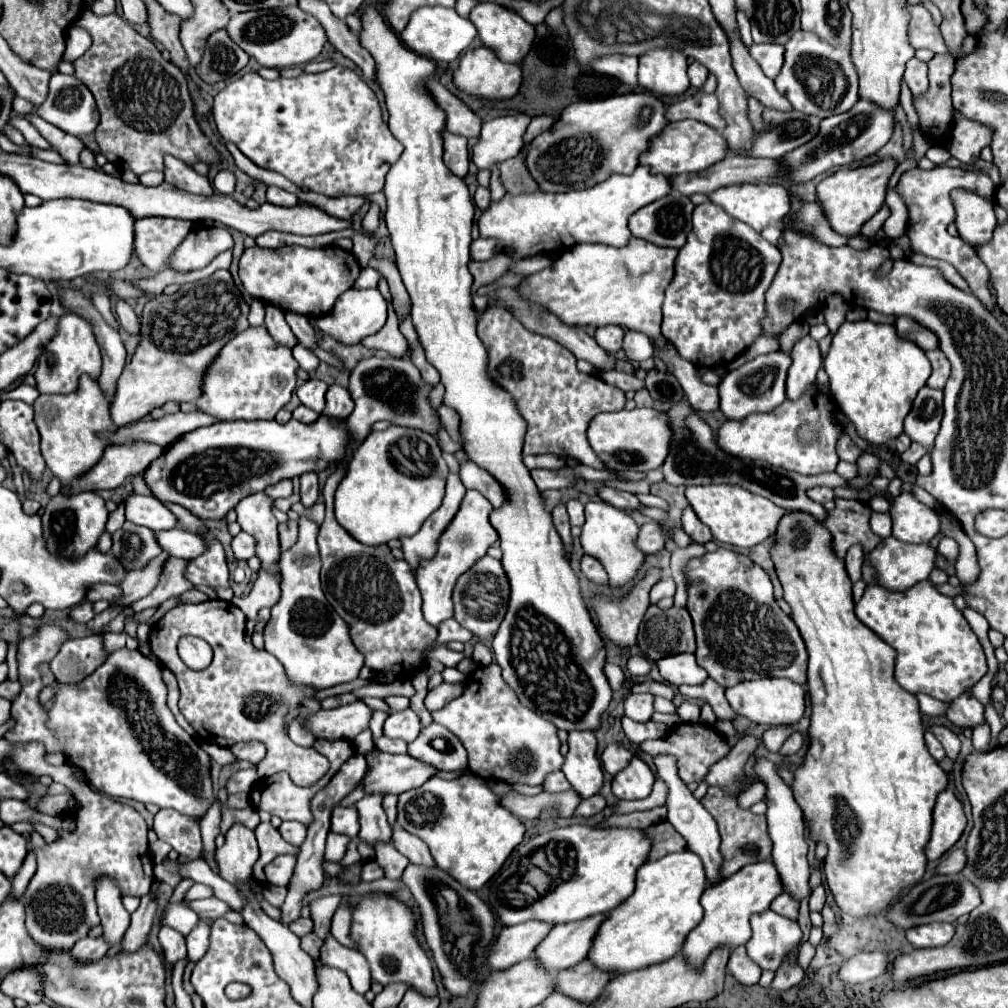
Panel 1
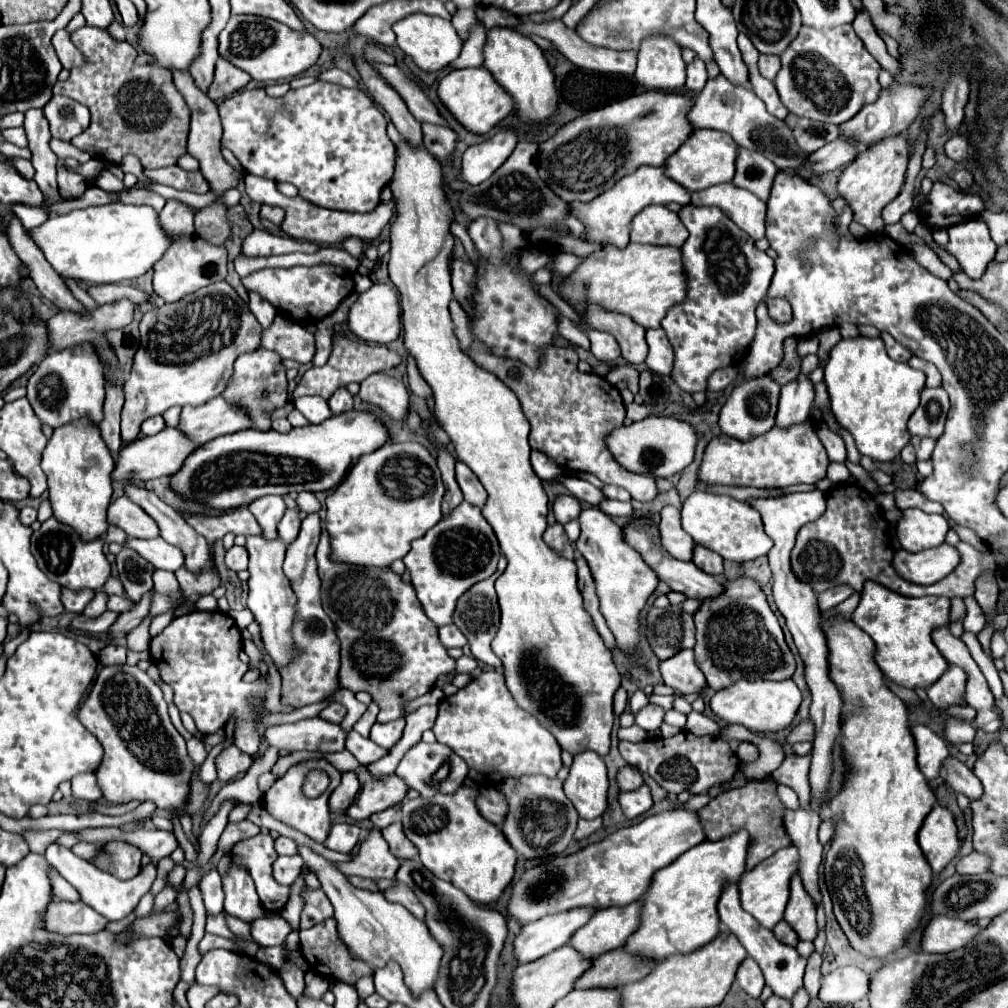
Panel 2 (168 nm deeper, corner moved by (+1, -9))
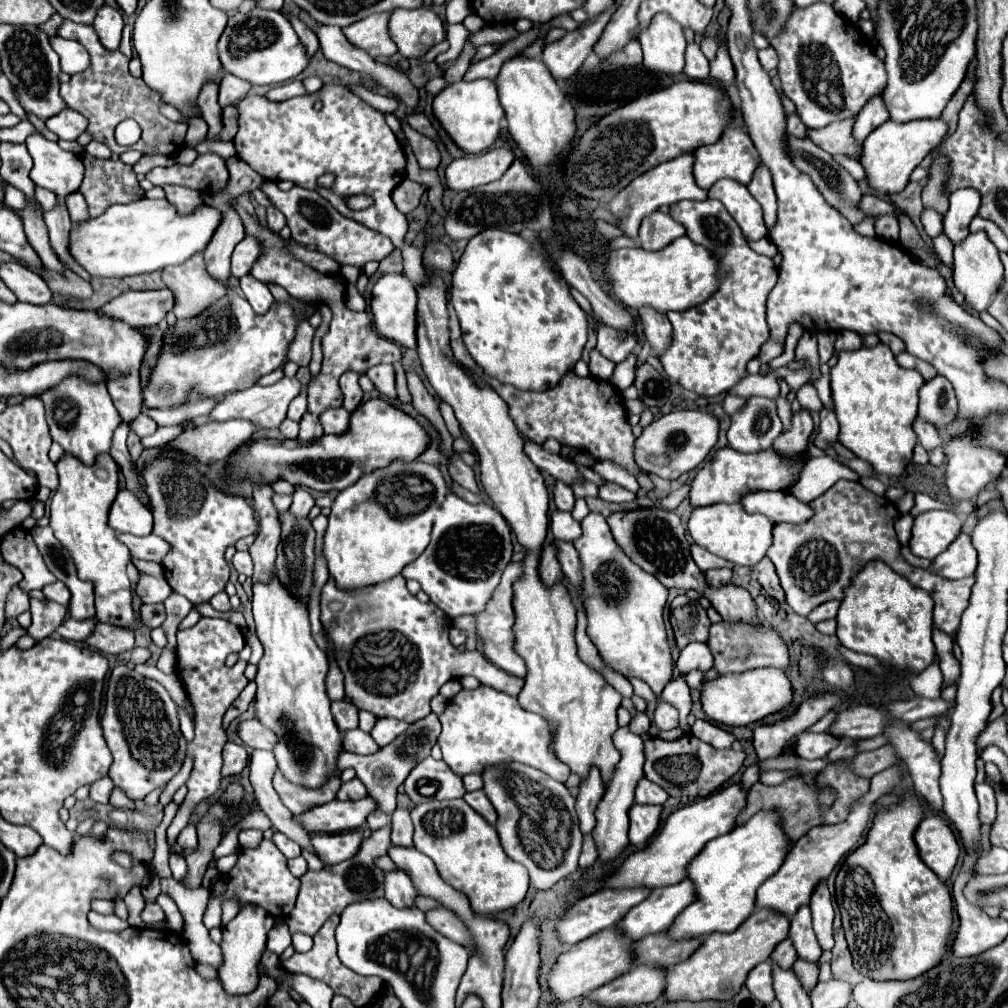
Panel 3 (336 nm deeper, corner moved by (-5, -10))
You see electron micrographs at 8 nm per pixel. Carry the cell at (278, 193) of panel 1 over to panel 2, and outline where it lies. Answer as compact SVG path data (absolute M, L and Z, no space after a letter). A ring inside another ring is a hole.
M262 205L262 209L260 209L260 217L262 217L262 219L268 219L268 221L272 221L274 225L280 225L280 223L282 223L282 219L284 219L284 211L282 211L280 207Z

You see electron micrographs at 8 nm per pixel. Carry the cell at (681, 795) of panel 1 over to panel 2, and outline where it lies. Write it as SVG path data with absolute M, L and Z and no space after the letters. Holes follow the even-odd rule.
M728 885L720 897L720 903L718 903L718 913L720 913L720 921L722 921L722 927L728 929L730 933L734 933L740 943L746 947L748 955L760 965L762 973L764 973L764 979L766 979L766 985L782 999L792 999L794 993L802 987L802 975L804 975L804 967L806 967L806 959L800 957L796 953L794 947L788 947L784 943L780 943L774 933L766 927L762 927L760 923L756 923L756 919L752 915L748 915L742 907L740 907L740 893L734 885Z

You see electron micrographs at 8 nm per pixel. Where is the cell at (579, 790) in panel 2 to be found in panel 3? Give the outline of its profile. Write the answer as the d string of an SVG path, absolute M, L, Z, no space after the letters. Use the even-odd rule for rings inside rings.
M590 768L590 774L580 782L580 792L576 796L576 814L580 820L580 828L584 834L592 832L596 826L594 810L606 792L606 784L602 782L600 770Z

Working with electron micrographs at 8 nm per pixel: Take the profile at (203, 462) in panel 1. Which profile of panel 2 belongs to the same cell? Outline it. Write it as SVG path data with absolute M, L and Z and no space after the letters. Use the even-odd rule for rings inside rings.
M348 411L320 425L306 425L290 433L246 429L216 437L196 449L184 467L172 475L172 487L200 503L226 511L252 503L264 495L286 495L300 491L330 491L342 483L350 467L364 453L372 453L390 441L386 425L370 411Z

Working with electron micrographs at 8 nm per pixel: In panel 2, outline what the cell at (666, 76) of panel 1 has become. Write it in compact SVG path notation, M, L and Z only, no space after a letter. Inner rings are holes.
M650 35L638 49L636 81L646 89L674 91L686 81L686 63L672 37Z

